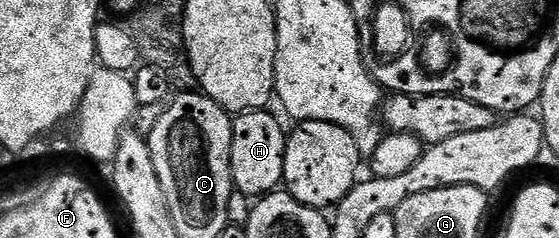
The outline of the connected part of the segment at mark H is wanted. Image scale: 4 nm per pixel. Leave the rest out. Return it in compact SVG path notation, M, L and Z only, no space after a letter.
M251 109L248 113L239 113L233 118L232 124L234 130L232 131L232 147L230 148L230 180L232 182L233 188L244 194L244 196L251 199L261 199L268 193L273 193L283 184L282 176L284 175L284 155L286 152L286 138L288 136L287 130L282 130L282 125L277 121L276 118L270 114L270 111L266 109Z

